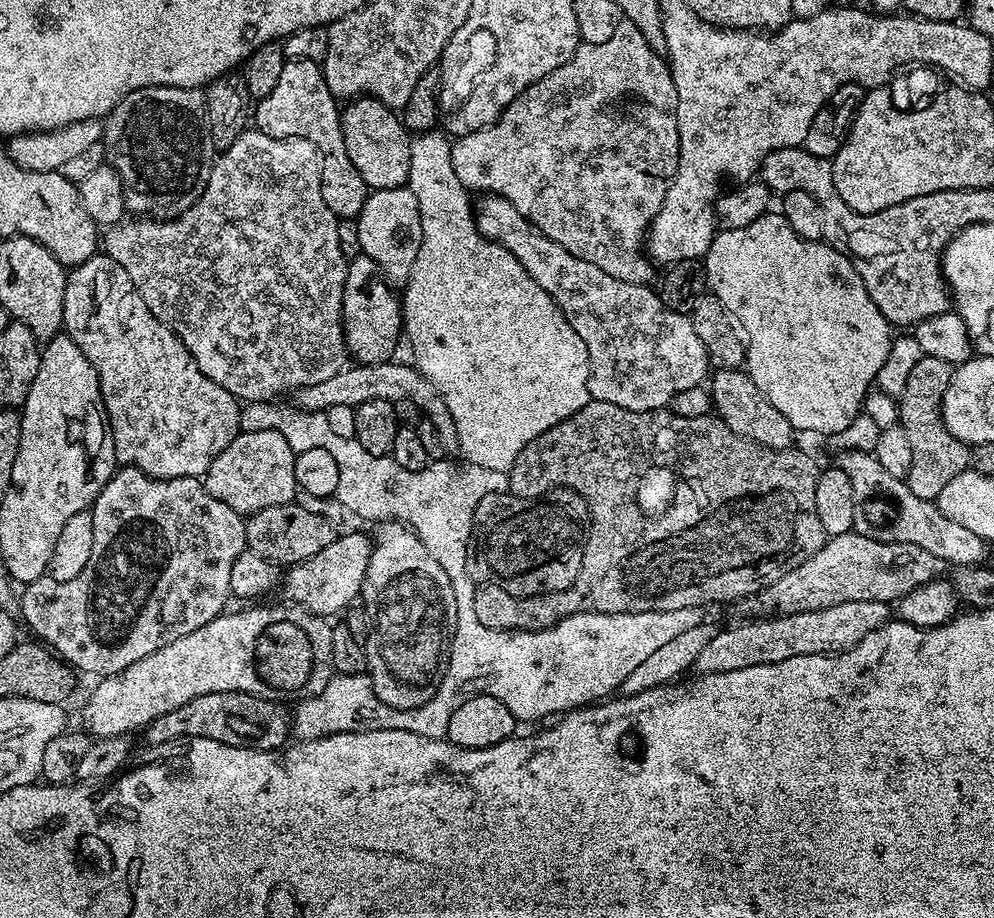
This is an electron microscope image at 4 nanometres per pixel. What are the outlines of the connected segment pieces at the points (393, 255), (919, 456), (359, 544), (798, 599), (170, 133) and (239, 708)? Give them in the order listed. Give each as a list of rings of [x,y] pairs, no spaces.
[[[407,186],[394,190],[369,191],[360,215],[355,217],[358,242],[363,255],[380,267],[380,274],[392,286],[403,286],[414,270],[418,246],[422,246],[422,222],[418,214],[418,198]]]
[[[923,356],[914,370],[910,370],[910,379],[906,390],[898,397],[899,421],[902,430],[906,430],[914,462],[910,462],[910,474],[906,483],[918,498],[935,501],[946,485],[958,478],[958,474],[969,471],[973,463],[973,449],[963,444],[946,426],[942,414],[942,402],[950,386],[954,365],[942,362],[942,358]]]
[[[358,531],[354,534],[337,536],[334,542],[330,542],[330,546],[326,546],[326,550],[318,550],[318,554],[314,554],[314,558],[306,558],[301,564],[291,565],[282,580],[282,593],[284,592],[285,598],[288,599],[285,601],[325,618],[332,618],[335,612],[343,613],[355,601],[352,599],[355,596],[357,599],[361,595],[366,572],[370,566],[373,541],[369,537],[367,540],[364,535],[363,531]]]
[[[853,530],[827,537],[818,554],[806,558],[802,566],[794,566],[794,570],[782,574],[782,578],[768,588],[744,597],[739,601],[738,608],[749,612],[749,617],[767,618],[826,610],[826,606],[838,606],[840,602],[882,602],[891,605],[918,590],[918,586],[941,579],[944,571],[944,560],[930,554],[930,550],[922,550],[922,546],[910,546],[910,542],[878,542]]]
[[[158,86],[126,94],[103,121],[102,149],[124,187],[124,207],[140,218],[181,216],[198,202],[214,163],[200,88]]]
[[[219,692],[218,694],[202,694],[202,698],[190,698],[182,706],[162,714],[149,722],[143,729],[142,736],[152,748],[160,748],[171,740],[187,741],[189,738],[214,738],[214,742],[222,742],[226,746],[238,746],[239,748],[253,748],[263,752],[274,752],[283,749],[289,743],[290,737],[290,712],[283,703],[278,700],[258,698],[249,692]]]

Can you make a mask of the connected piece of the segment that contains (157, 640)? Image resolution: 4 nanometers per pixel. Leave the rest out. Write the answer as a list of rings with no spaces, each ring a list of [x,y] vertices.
[[[124,466],[113,472],[106,486],[97,494],[90,511],[94,522],[94,550],[90,554],[90,562],[86,562],[86,570],[82,570],[78,578],[70,578],[70,582],[54,582],[54,578],[46,574],[34,582],[23,585],[21,592],[24,593],[20,596],[19,615],[23,623],[27,627],[29,624],[41,636],[37,637],[73,669],[81,668],[84,672],[93,672],[96,678],[124,672],[130,666],[134,666],[134,662],[154,654],[154,650],[162,650],[162,646],[170,642],[178,642],[178,638],[186,638],[186,634],[194,634],[194,630],[206,626],[206,622],[221,615],[229,607],[228,600],[230,601],[232,596],[230,570],[233,569],[238,554],[242,554],[248,548],[246,520],[239,512],[230,510],[226,502],[218,502],[218,498],[208,493],[197,477],[183,476],[169,480],[155,480],[153,476],[147,476],[142,470]]]

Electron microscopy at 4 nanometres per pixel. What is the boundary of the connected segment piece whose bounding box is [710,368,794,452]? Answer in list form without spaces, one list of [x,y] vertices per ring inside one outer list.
[[[720,368],[711,373],[710,384],[711,380],[710,393],[715,415],[719,416],[722,422],[726,422],[726,426],[730,426],[734,434],[779,452],[793,447],[794,430],[790,422],[786,422],[786,417],[770,403],[770,398],[766,398],[766,394],[762,394],[762,390],[754,386],[747,371],[739,368]]]

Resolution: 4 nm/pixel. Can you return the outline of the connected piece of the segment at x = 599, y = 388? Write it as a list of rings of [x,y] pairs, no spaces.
[[[481,195],[474,211],[482,235],[510,250],[522,262],[526,274],[554,298],[566,322],[586,342],[591,399],[645,412],[667,407],[682,390],[705,383],[710,357],[706,346],[702,346],[702,338],[698,338],[685,313],[666,307],[655,287],[610,278],[606,270],[574,258],[570,250],[533,228],[506,198]]]

